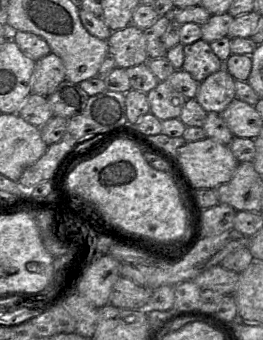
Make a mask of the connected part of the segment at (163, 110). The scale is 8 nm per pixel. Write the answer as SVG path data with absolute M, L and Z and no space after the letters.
M160 81L147 93L150 113L160 121L179 118L187 98L176 91L167 81Z

